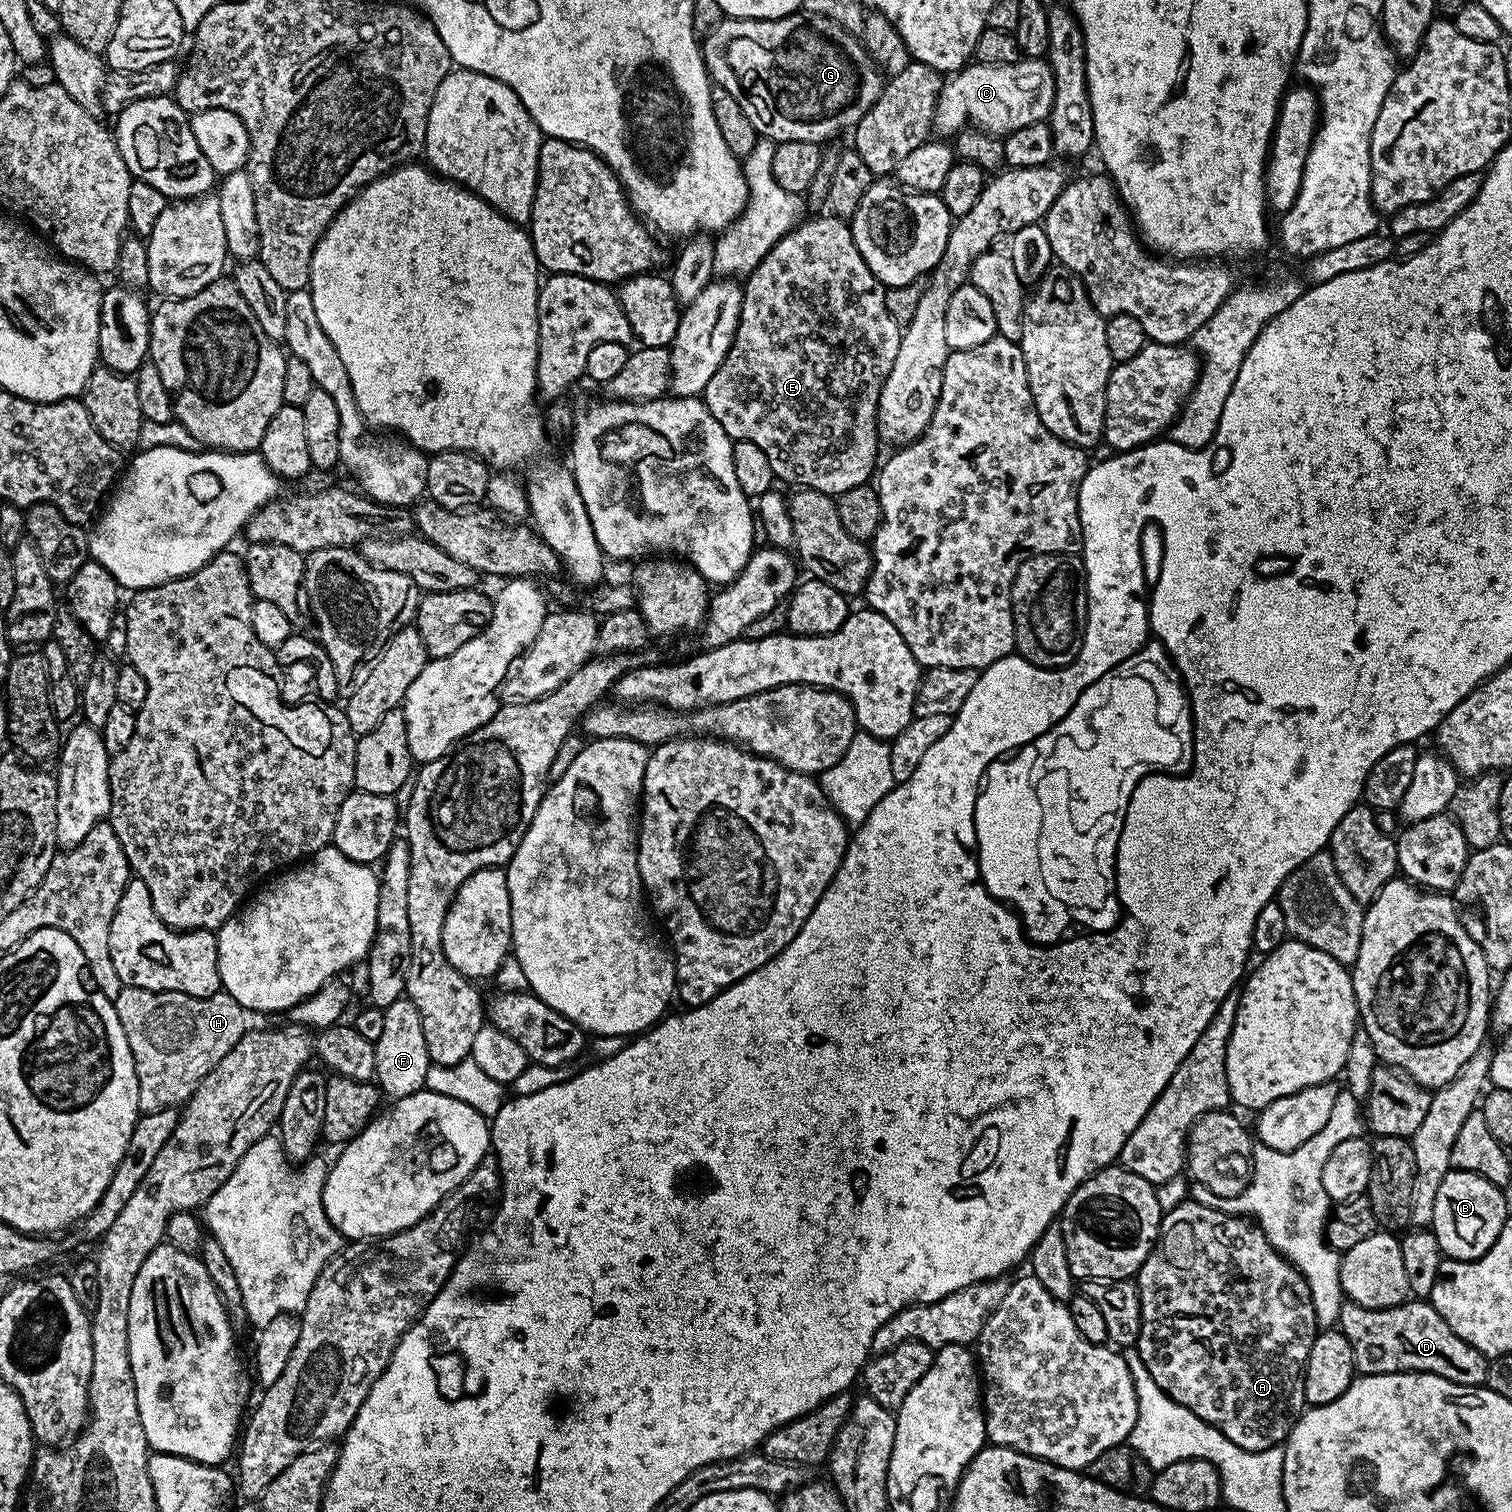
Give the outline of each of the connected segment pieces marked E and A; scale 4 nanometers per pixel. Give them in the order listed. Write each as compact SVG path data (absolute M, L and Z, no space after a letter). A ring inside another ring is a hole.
M823 214L817 220L805 219L795 230L786 235L762 258L760 265L749 272L743 281L744 301L740 311L740 321L732 336L732 345L714 378L708 380L702 389L704 405L714 414L718 426L726 430L733 441L745 440L754 442L770 458L772 475L777 481L785 480L788 484L796 484L800 488L813 488L815 492L824 492L833 498L844 492L854 490L854 486L869 483L868 475L877 467L876 444L876 407L882 386L890 374L890 366L894 366L894 358L898 358L898 346L902 335L901 325L890 318L886 310L885 285L872 273L870 266L862 258L858 246L852 237L851 227L845 221L831 214Z
M1189 1198L1183 1204L1174 1206L1163 1213L1160 1222L1160 1236L1152 1247L1152 1253L1140 1267L1134 1277L1136 1288L1140 1291L1142 1306L1142 1330L1138 1334L1134 1350L1142 1358L1146 1370L1150 1370L1150 1378L1158 1382L1160 1389L1174 1402L1186 1406L1195 1416L1212 1424L1230 1442L1242 1446L1251 1452L1261 1452L1267 1448L1283 1445L1292 1432L1293 1426L1300 1419L1306 1408L1304 1399L1304 1367L1310 1354L1310 1346L1314 1342L1318 1325L1314 1314L1314 1302L1310 1298L1308 1284L1304 1276L1293 1264L1289 1264L1268 1241L1266 1234L1251 1219L1243 1216L1229 1216L1219 1207L1199 1204L1195 1198Z

